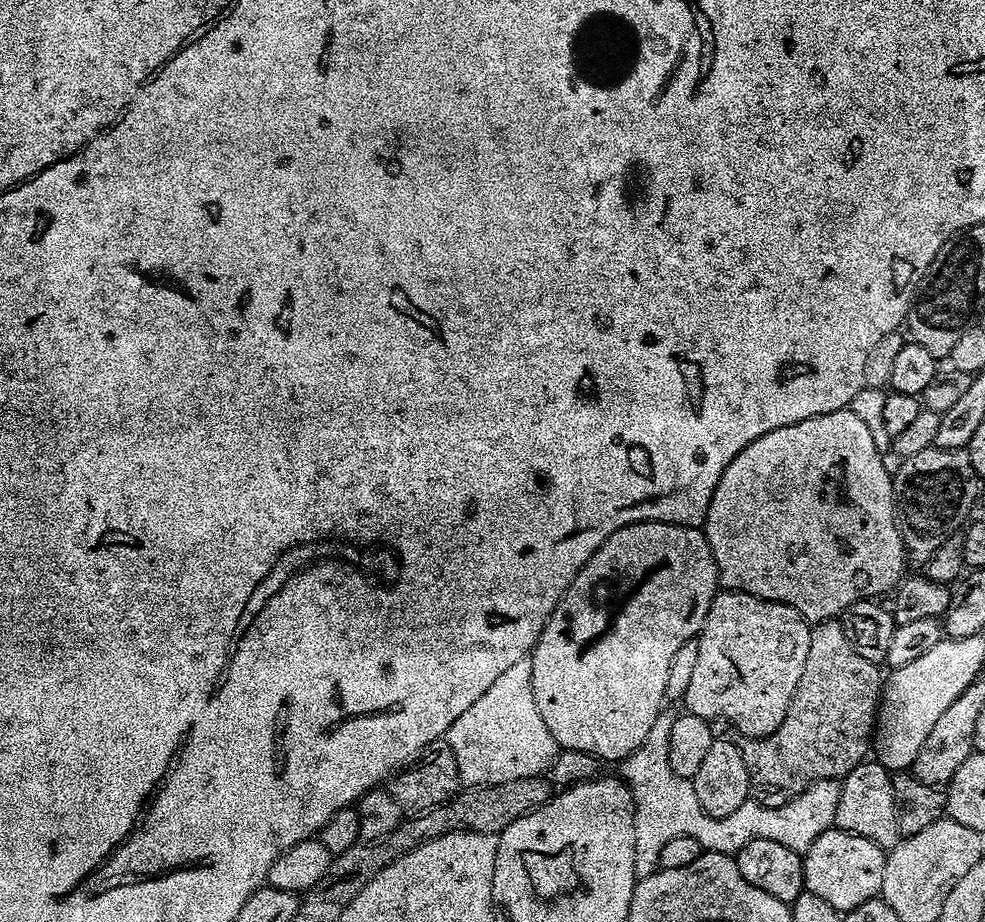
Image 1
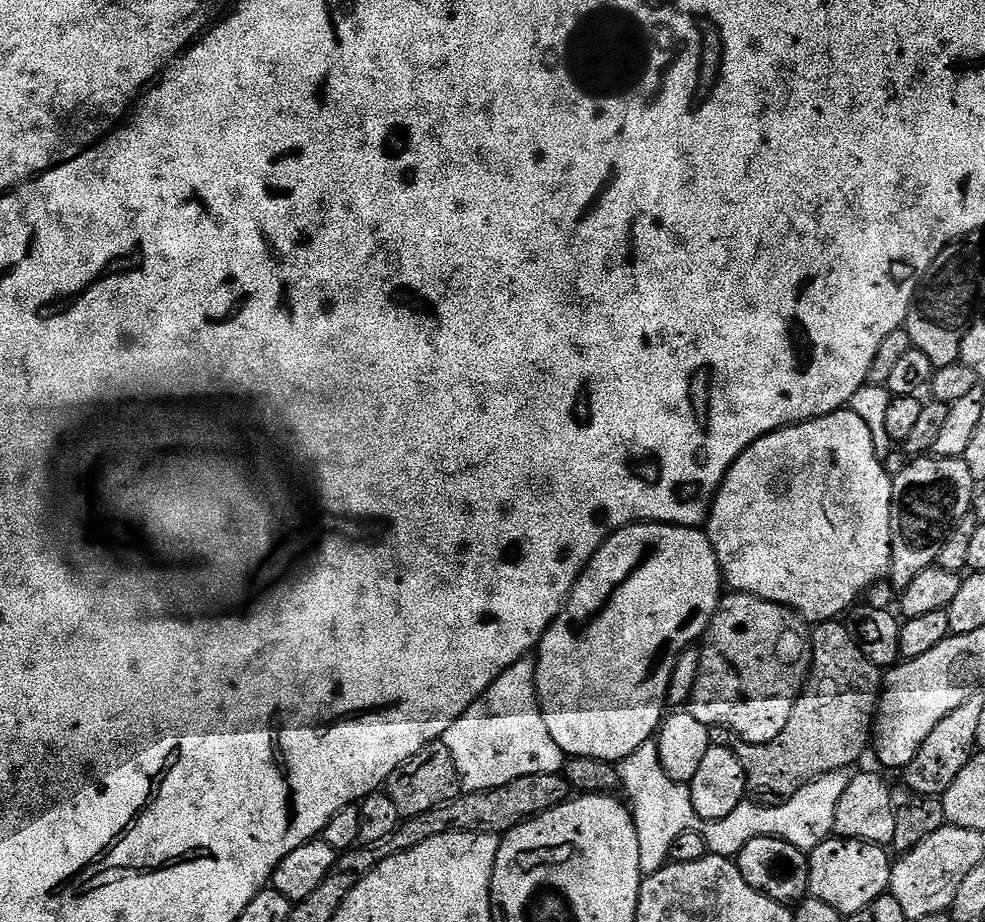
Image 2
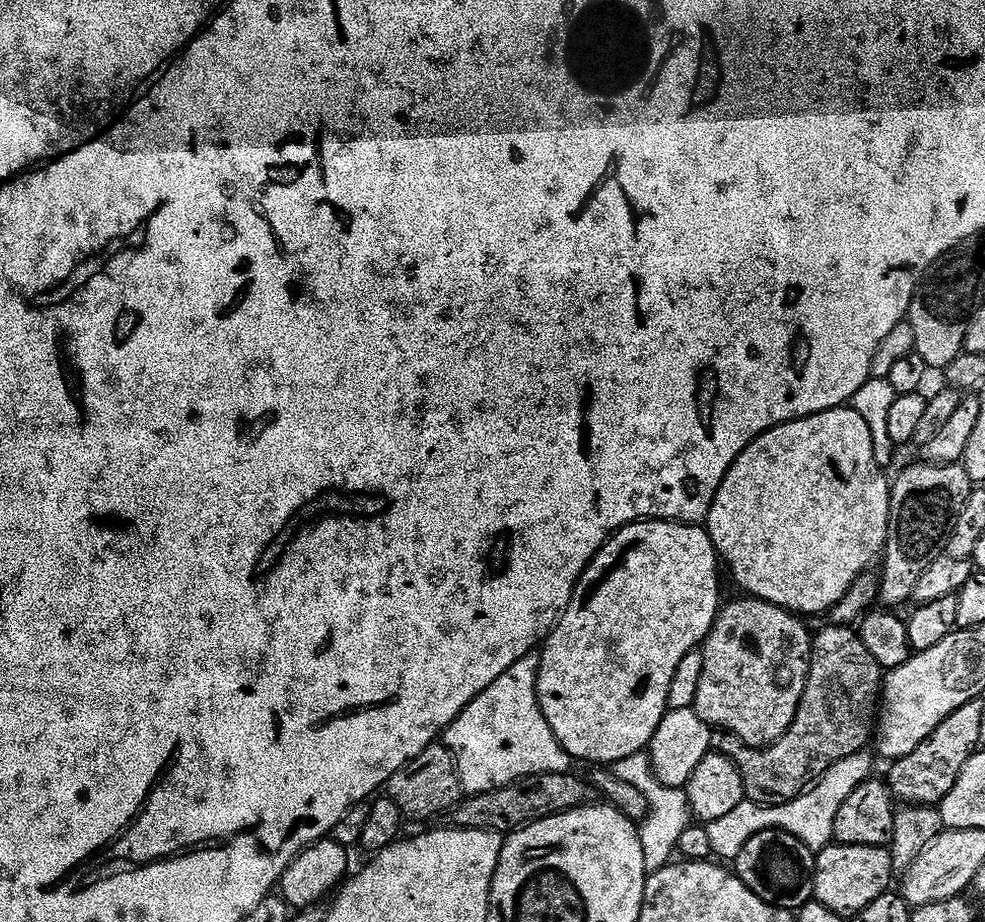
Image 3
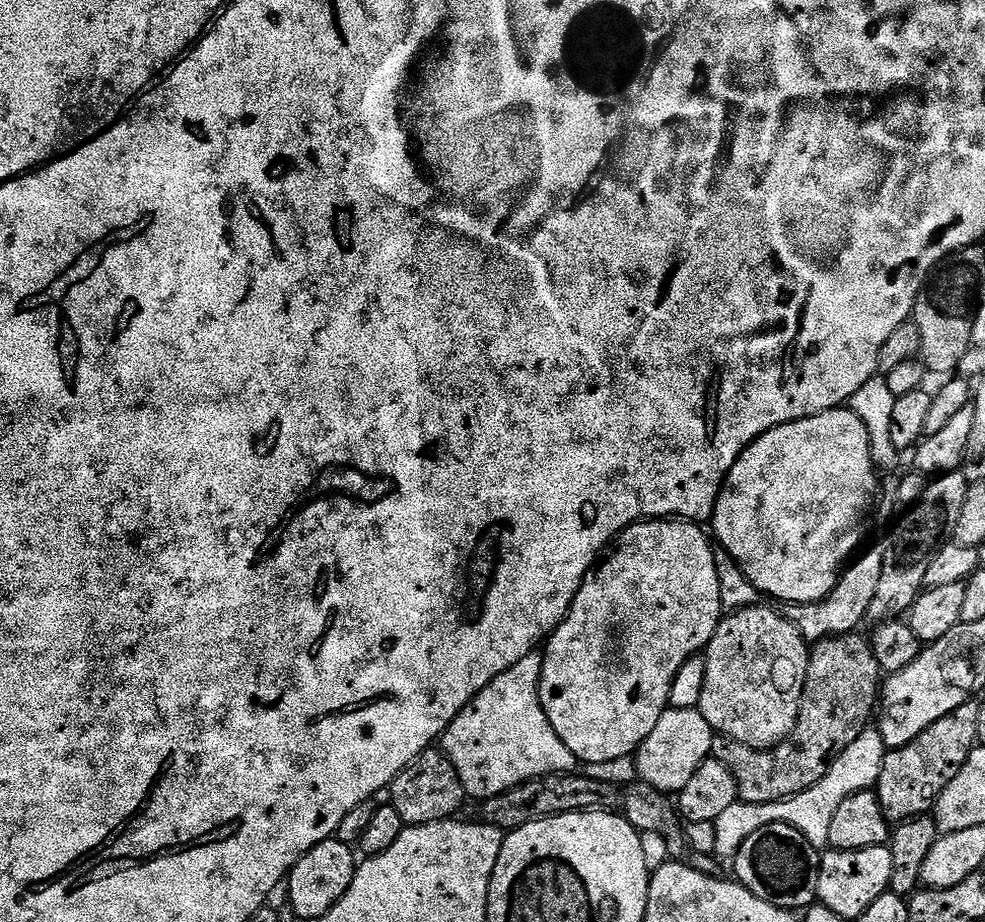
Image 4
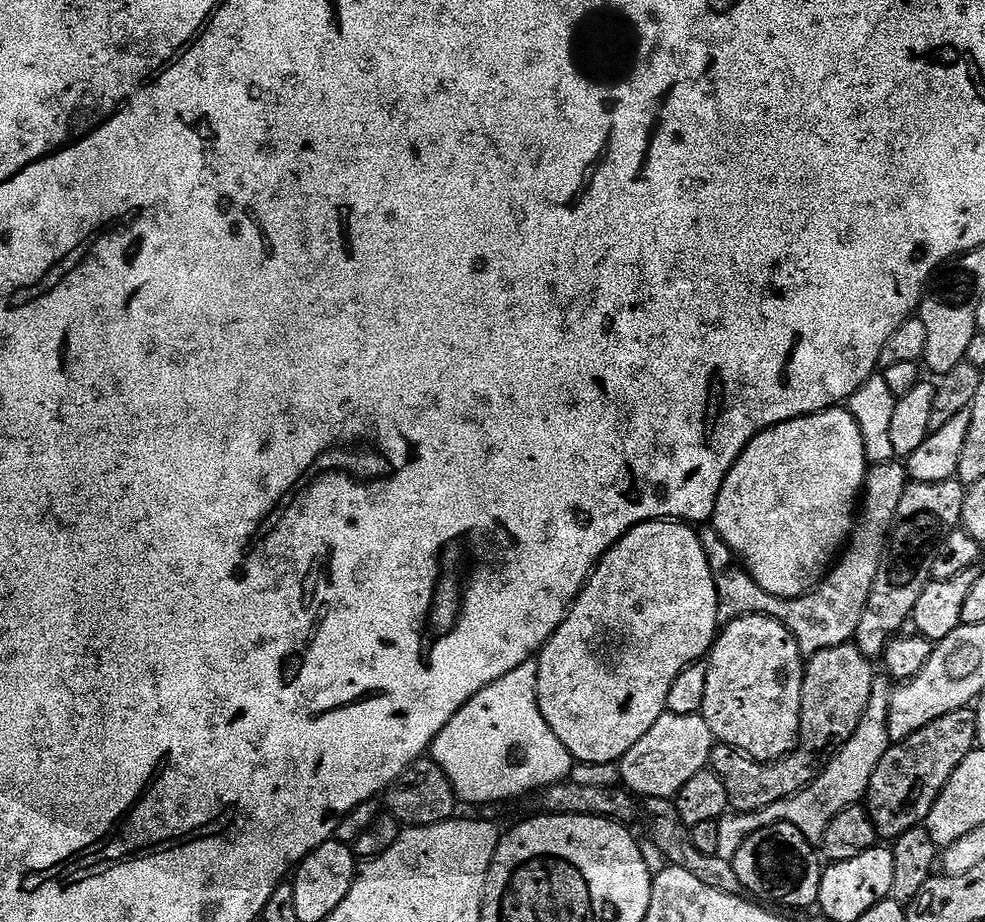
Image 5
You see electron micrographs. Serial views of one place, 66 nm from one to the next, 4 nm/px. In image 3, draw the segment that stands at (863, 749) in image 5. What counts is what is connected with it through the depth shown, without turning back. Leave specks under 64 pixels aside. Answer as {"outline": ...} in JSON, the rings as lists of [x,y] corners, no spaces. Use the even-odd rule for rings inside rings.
{"outline":[[[867,751],[850,754],[850,758],[842,758],[826,775],[821,776],[804,795],[791,800],[789,804],[774,804],[765,806],[745,802],[739,804],[735,810],[730,810],[726,818],[718,818],[714,826],[714,852],[721,861],[734,862],[738,854],[742,854],[742,846],[767,828],[781,828],[783,832],[789,832],[797,836],[806,846],[810,846],[812,852],[818,853],[833,843],[834,818],[838,818],[838,810],[862,782],[873,779],[872,760]]]}

